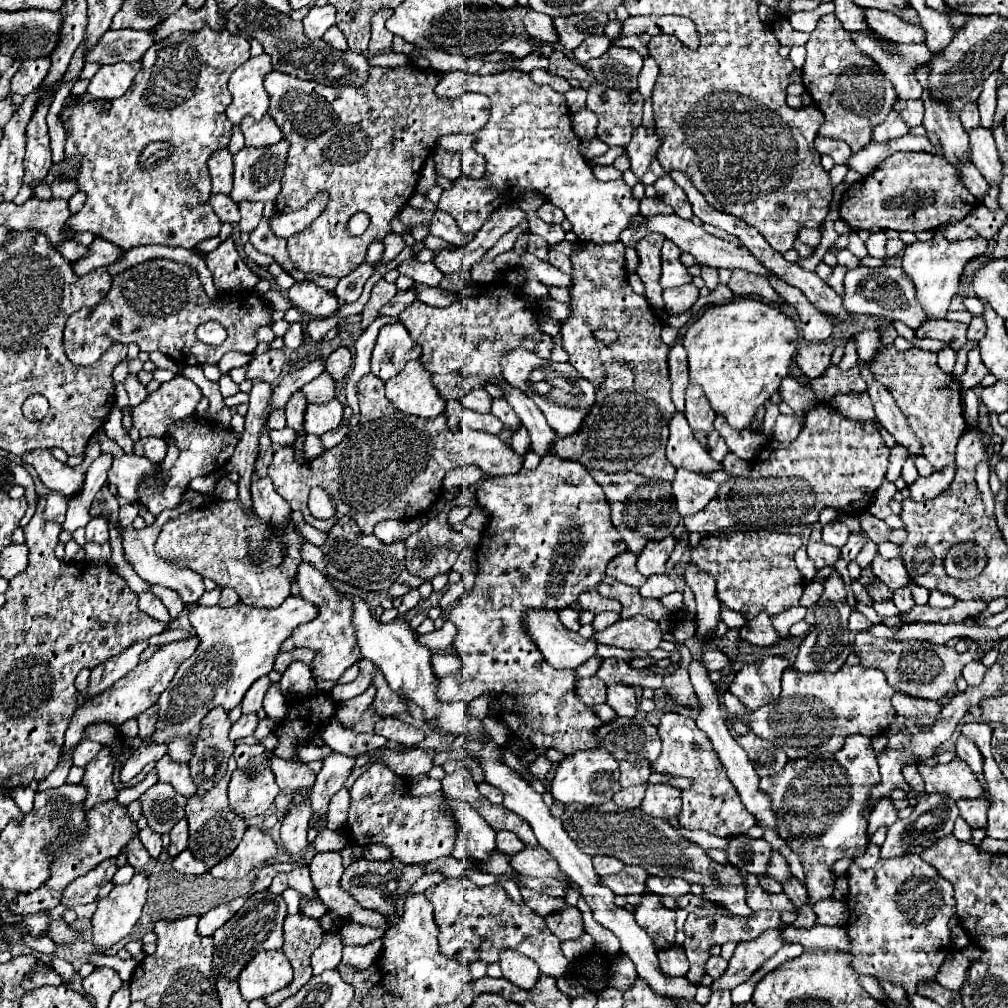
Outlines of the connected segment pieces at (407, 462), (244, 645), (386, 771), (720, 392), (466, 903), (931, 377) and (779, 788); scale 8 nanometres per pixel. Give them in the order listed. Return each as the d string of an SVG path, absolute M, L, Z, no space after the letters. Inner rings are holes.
M374 374L360 378L356 394L360 400L360 424L350 430L342 444L302 466L294 462L293 448L282 446L274 452L272 464L268 466L268 476L276 492L292 510L300 510L304 520L320 532L330 532L342 516L356 520L364 534L372 534L374 526L388 518L416 518L440 498L446 472L464 464L480 466L480 470L490 476L518 474L522 468L522 456L494 434L476 432L472 428L452 432L446 424L446 414L438 414L432 420L402 414L384 396L384 382ZM314 486L322 486L332 494L338 510L336 518L316 520L308 514L308 494Z
M300 596L286 598L278 608L256 608L244 606L242 602L230 608L194 606L188 618L198 632L200 644L196 652L180 664L170 686L160 694L160 730L156 730L156 738L150 742L168 742L168 754L178 762L188 762L188 754L192 754L188 738L200 730L200 718L204 718L212 706L224 706L228 712L238 706L248 688L260 676L274 670L284 640L288 640L300 624L312 622L316 616L318 608Z
M372 764L354 784L352 802L348 808L348 820L342 834L354 846L384 844L390 848L394 860L404 864L428 864L442 856L454 854L458 836L458 822L442 806L444 794L436 792L430 796L412 796L406 786L406 778L394 774L388 764Z
M738 298L736 302L712 306L702 316L698 316L684 334L684 348L688 352L688 366L690 366L690 382L700 384L710 400L714 412L724 414L728 424L736 430L744 430L754 414L756 408L762 406L780 386L780 380L788 376L788 366L792 356L798 350L798 330L794 322L782 314L776 306L770 306L762 300L754 298Z
M444 878L424 894L434 906L434 918L440 928L438 944L444 956L456 958L456 962L482 960L492 964L498 962L500 952L510 948L532 958L542 974L552 978L564 976L568 960L560 950L560 940L548 930L542 916L524 904L512 902L502 886L480 888L468 878Z
M882 342L872 362L868 362L868 368L872 378L888 388L898 408L906 414L908 424L922 440L924 456L930 460L934 470L942 470L950 460L954 460L956 444L966 430L962 416L962 386L958 378L940 370L934 352L920 350L916 346L902 352L896 350L894 344Z
M848 736L844 746L838 752L814 752L804 758L790 760L780 774L774 774L768 778L760 780L760 788L772 796L774 806L776 806L776 818L778 818L778 834L780 838L792 848L792 852L798 854L804 872L806 872L806 890L810 894L810 902L798 910L798 920L794 926L812 926L816 922L816 914L812 914L812 906L818 900L828 900L832 898L834 890L834 880L836 876L832 874L832 864L838 862L840 858L846 856L862 856L868 846L868 836L866 836L866 820L864 820L864 806L868 806L868 794L872 792L872 786L880 782L880 772L878 772L878 762L876 762L876 752L872 748L872 740L868 736Z

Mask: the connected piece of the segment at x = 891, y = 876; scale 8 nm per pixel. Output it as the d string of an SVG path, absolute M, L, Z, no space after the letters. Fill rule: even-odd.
M904 854L900 858L878 860L876 866L864 870L856 864L848 870L850 892L846 898L848 904L848 936L852 940L850 954L852 954L852 968L858 974L868 974L878 980L892 980L900 982L908 994L916 994L922 982L934 982L946 954L950 952L950 928L948 922L956 914L954 892L952 884L944 880L930 864L926 864L918 854Z

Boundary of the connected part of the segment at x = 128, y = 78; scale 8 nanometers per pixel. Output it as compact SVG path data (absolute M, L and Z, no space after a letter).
M120 62L112 66L100 66L96 76L90 80L88 94L92 98L102 98L102 100L120 98L124 96L124 92L132 84L140 68L142 68L142 62L134 62L134 64Z

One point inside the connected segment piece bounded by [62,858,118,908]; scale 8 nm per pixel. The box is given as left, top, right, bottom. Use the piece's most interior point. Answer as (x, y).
(85, 890)

